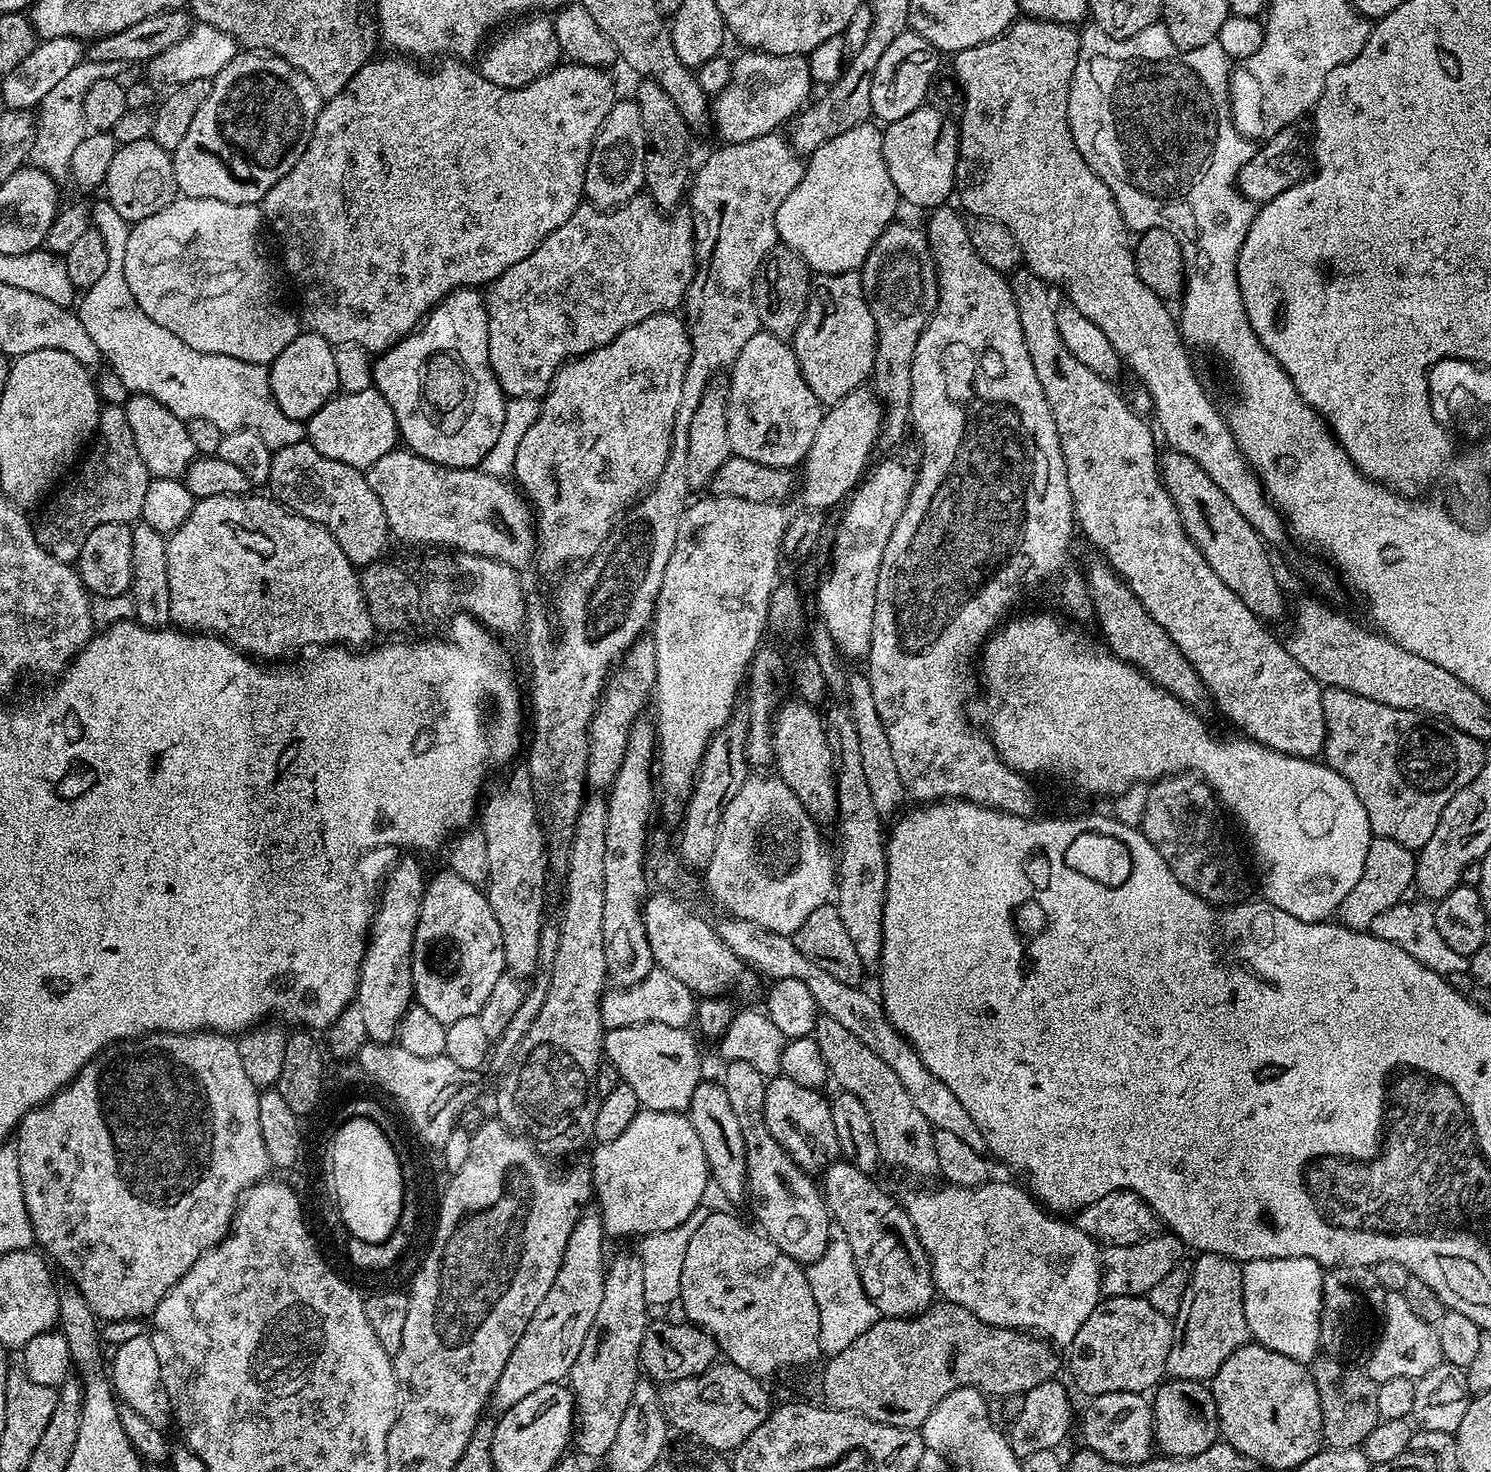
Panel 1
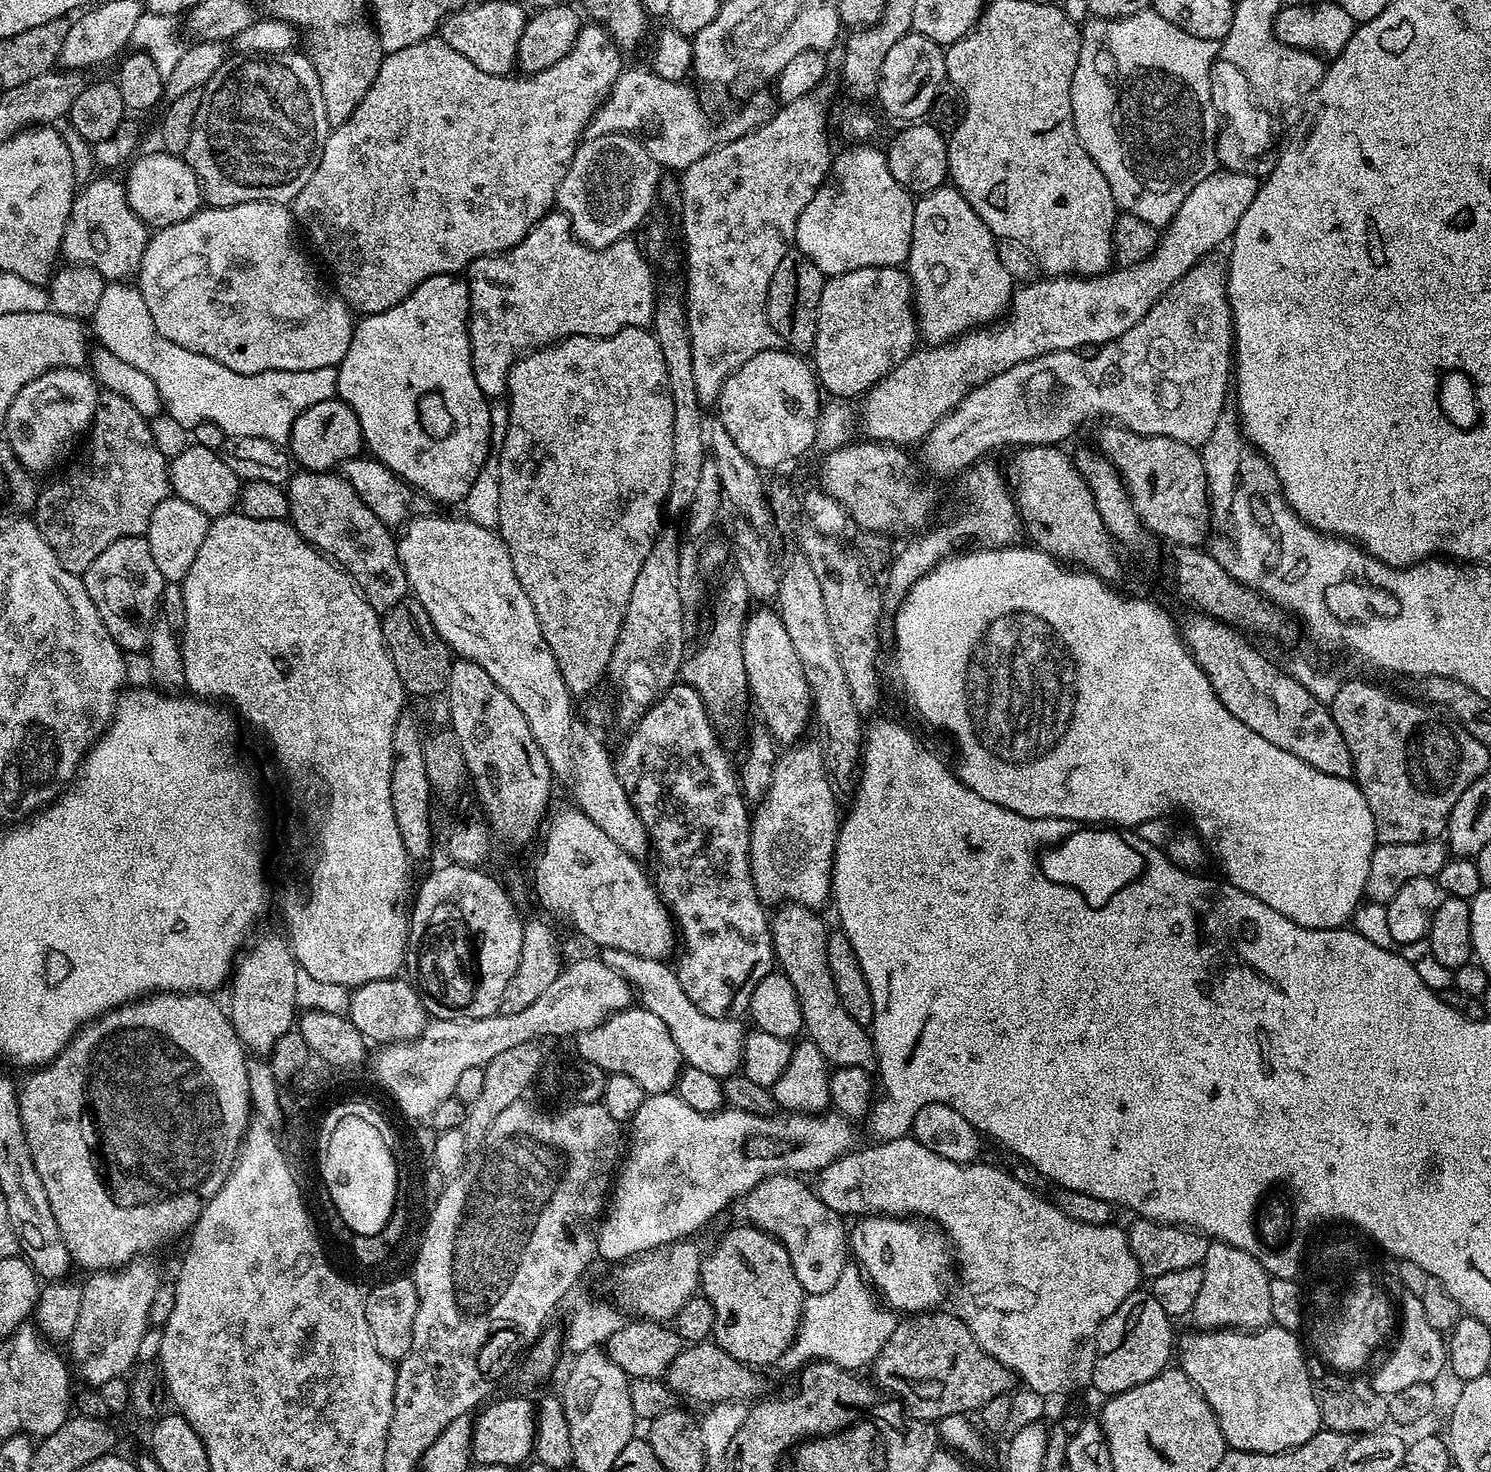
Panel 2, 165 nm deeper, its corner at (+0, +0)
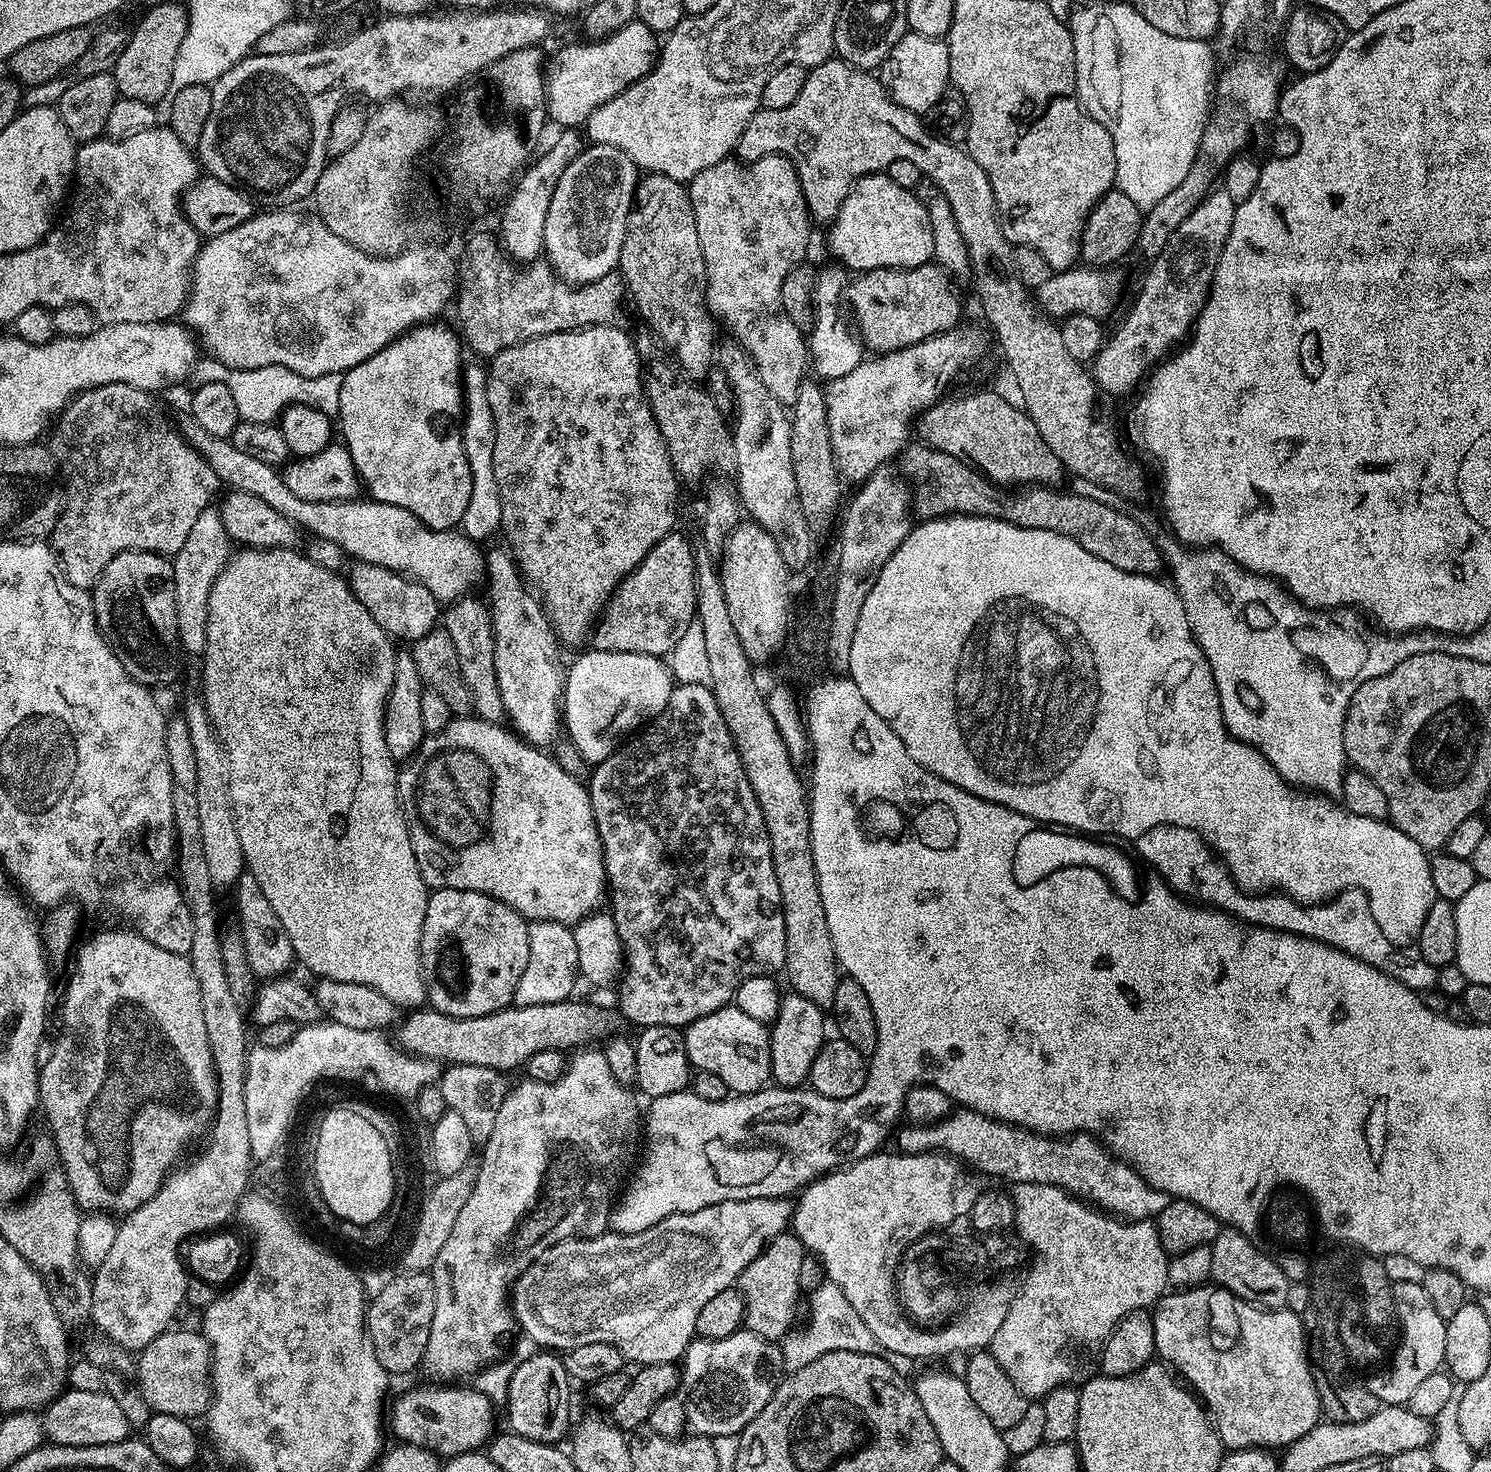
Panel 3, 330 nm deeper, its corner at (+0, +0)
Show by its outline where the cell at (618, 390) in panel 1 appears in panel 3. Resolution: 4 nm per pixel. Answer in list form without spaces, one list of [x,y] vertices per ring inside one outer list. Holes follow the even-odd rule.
[[[593,324],[590,328],[573,328],[571,332],[546,332],[542,336],[521,338],[509,348],[501,350],[497,356],[491,357],[487,365],[486,395],[490,411],[494,414],[494,478],[498,478],[498,490],[502,498],[502,532],[508,535],[512,543],[511,555],[525,581],[533,589],[540,590],[539,595],[557,639],[566,646],[574,646],[591,635],[599,614],[617,586],[639,566],[650,550],[654,550],[654,546],[658,546],[666,533],[677,527],[678,477],[672,468],[668,447],[656,425],[652,408],[648,405],[648,397],[644,394],[642,356],[639,354],[637,341],[631,340],[620,326]]]

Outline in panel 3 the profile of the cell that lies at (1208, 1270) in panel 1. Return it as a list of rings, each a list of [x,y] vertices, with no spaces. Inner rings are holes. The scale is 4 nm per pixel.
[[[1221,1227],[1218,1238],[1210,1245],[1212,1250],[1212,1271],[1210,1280],[1213,1285],[1225,1288],[1242,1298],[1247,1304],[1262,1308],[1282,1308],[1288,1303],[1288,1285],[1290,1281],[1282,1274],[1279,1264],[1270,1259],[1246,1234],[1236,1228]]]

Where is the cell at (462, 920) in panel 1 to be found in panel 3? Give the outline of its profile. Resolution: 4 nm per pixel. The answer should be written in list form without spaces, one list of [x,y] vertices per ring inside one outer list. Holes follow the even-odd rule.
[[[437,888],[428,897],[420,939],[420,970],[427,1003],[458,1018],[485,1016],[516,999],[518,978],[530,958],[529,921],[481,892]]]

